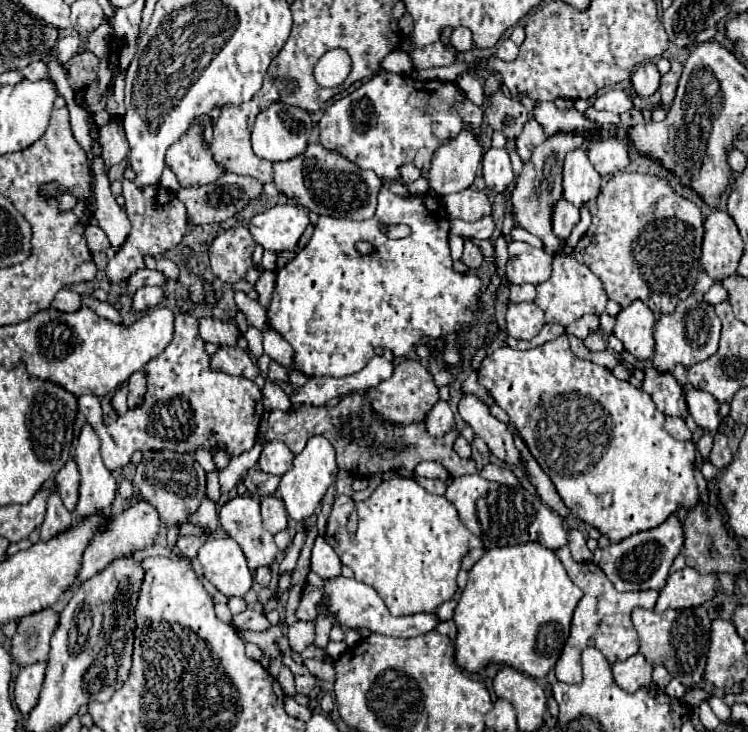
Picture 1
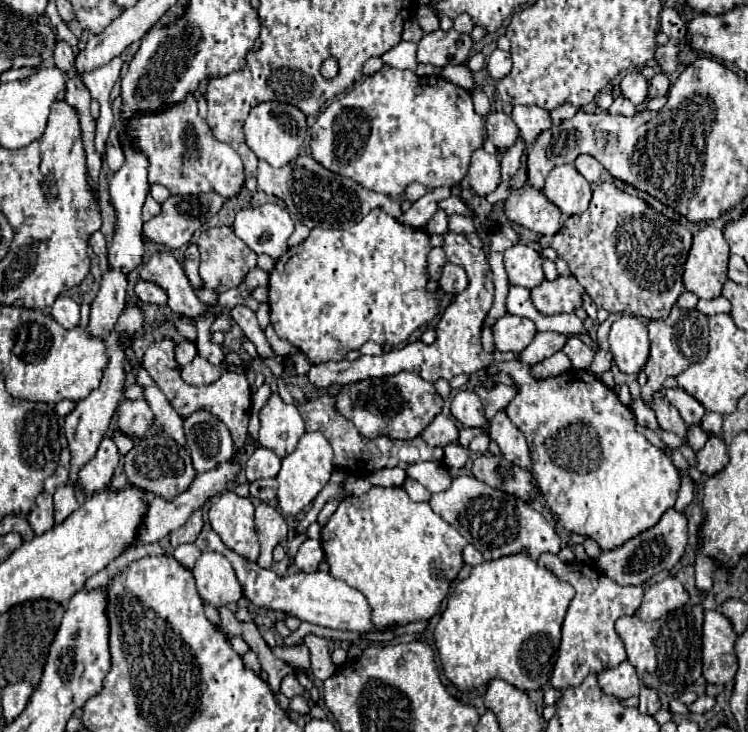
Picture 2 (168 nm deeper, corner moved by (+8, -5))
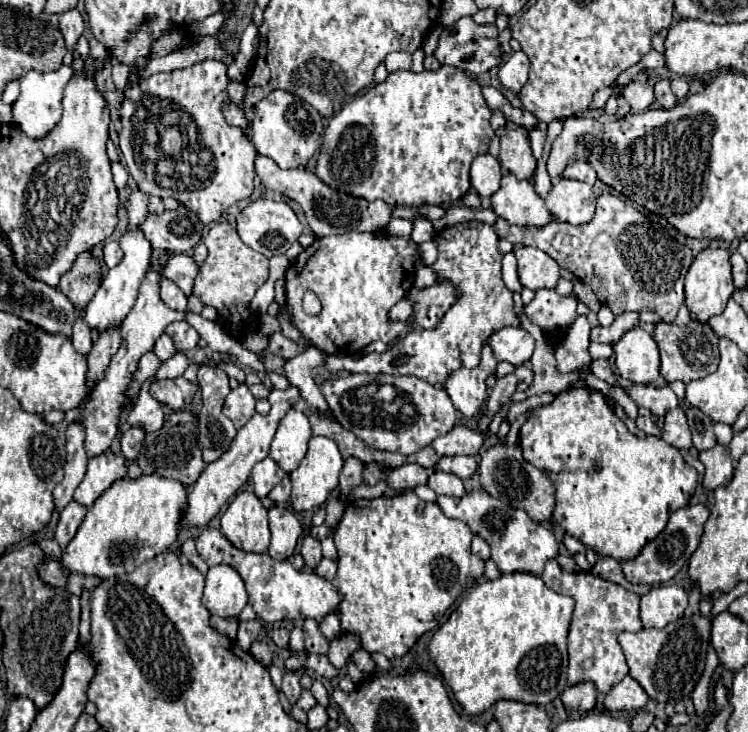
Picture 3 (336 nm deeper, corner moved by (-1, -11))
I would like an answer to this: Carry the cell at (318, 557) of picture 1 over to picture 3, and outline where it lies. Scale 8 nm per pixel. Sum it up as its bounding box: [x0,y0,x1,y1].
[300,535,322,569]

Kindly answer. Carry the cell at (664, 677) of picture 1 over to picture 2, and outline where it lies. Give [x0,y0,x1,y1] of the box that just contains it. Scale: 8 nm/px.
[639,685,661,713]

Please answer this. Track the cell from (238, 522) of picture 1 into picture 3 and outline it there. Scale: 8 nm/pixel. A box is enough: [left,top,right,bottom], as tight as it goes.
[222,491,270,553]

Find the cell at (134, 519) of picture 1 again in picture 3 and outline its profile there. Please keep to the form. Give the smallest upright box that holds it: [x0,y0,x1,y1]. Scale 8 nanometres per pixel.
[184,385,300,527]

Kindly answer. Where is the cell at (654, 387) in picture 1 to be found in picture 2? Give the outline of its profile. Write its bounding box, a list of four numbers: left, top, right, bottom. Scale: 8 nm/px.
[651,391,687,437]

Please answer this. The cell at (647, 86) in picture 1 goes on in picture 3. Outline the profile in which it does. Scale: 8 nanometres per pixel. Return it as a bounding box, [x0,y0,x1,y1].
[622,83,654,113]

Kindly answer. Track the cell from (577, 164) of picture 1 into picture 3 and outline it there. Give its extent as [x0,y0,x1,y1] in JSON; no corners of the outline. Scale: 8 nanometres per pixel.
[546,179,596,225]

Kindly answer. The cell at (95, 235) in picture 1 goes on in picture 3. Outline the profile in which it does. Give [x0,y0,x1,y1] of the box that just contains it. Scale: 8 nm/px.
[104,241,124,267]

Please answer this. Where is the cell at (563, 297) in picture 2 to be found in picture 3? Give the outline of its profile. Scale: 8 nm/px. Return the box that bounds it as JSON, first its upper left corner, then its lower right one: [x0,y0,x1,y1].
[524,289,576,333]

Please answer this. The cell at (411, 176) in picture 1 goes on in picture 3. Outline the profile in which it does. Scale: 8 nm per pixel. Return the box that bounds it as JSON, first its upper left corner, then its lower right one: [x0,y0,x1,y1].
[418,205,446,219]

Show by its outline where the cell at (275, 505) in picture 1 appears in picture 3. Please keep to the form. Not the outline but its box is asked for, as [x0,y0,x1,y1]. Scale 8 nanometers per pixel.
[268,507,302,561]

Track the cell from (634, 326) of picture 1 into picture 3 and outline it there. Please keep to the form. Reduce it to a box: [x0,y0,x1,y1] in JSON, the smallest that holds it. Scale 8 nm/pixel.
[614,327,660,385]

